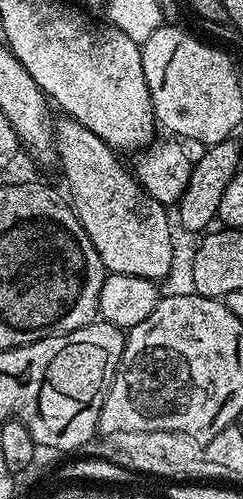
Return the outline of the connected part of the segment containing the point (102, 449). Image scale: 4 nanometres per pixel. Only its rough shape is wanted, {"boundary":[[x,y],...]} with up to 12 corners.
{"boundary":[[96,425],[85,445],[151,476],[199,475],[206,441],[176,428]]}

